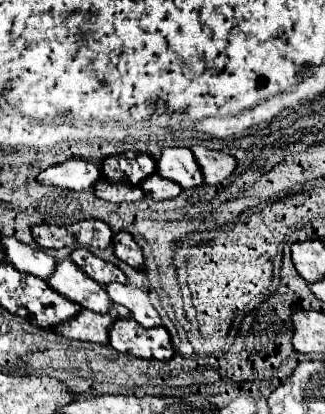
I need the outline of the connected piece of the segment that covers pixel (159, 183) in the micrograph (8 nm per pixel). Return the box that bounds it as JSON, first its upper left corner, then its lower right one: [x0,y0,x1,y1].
[141,173,181,201]

